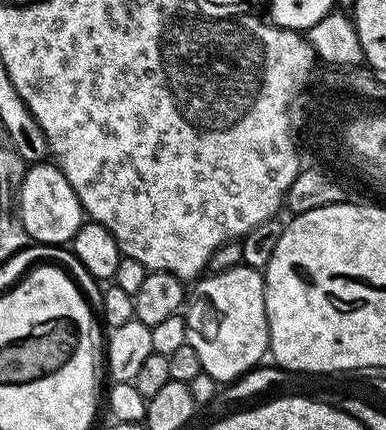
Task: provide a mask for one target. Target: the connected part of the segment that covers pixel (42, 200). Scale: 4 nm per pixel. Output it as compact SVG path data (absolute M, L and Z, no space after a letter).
M48 160L29 165L25 169L18 195L18 209L29 239L33 243L45 242L48 246L56 246L59 242L71 243L74 232L78 232L78 228L86 221L86 215L80 207L78 196L74 196L74 188L70 188L70 180L66 180L64 173Z

